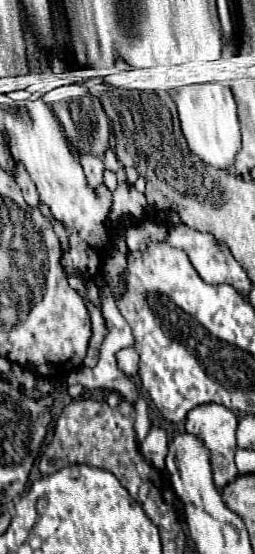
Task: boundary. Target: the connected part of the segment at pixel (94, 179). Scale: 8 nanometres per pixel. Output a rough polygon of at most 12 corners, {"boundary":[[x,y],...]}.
{"boundary":[[79,156],[93,190],[103,184],[103,162],[97,156]]}

